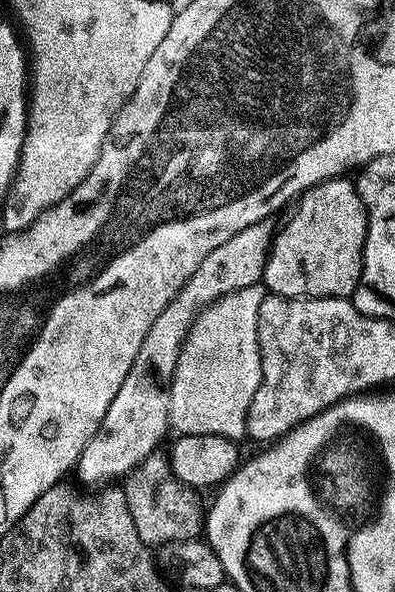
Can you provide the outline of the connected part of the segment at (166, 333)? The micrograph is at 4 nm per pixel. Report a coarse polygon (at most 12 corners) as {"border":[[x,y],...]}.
{"border":[[269,220],[208,251],[156,315],[76,474],[106,487],[170,429],[194,318],[262,281]]}

